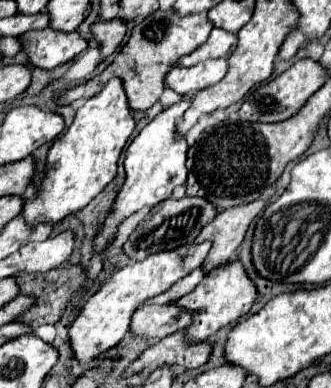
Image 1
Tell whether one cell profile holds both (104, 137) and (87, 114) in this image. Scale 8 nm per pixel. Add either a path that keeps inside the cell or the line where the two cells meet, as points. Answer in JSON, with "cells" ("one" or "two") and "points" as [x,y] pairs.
{"cells":"one","points":[[102,123]]}

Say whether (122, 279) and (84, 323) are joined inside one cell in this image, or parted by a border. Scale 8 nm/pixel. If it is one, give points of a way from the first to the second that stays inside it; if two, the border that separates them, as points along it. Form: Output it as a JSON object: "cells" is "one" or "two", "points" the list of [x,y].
{"cells":"one","points":[[110,300],[85,324]]}

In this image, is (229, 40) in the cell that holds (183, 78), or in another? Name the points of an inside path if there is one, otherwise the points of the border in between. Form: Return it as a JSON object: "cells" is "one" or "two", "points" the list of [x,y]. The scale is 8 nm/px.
{"cells":"two","points":[[174,66],[188,68],[193,67],[198,63],[207,61],[208,59],[227,58]]}

